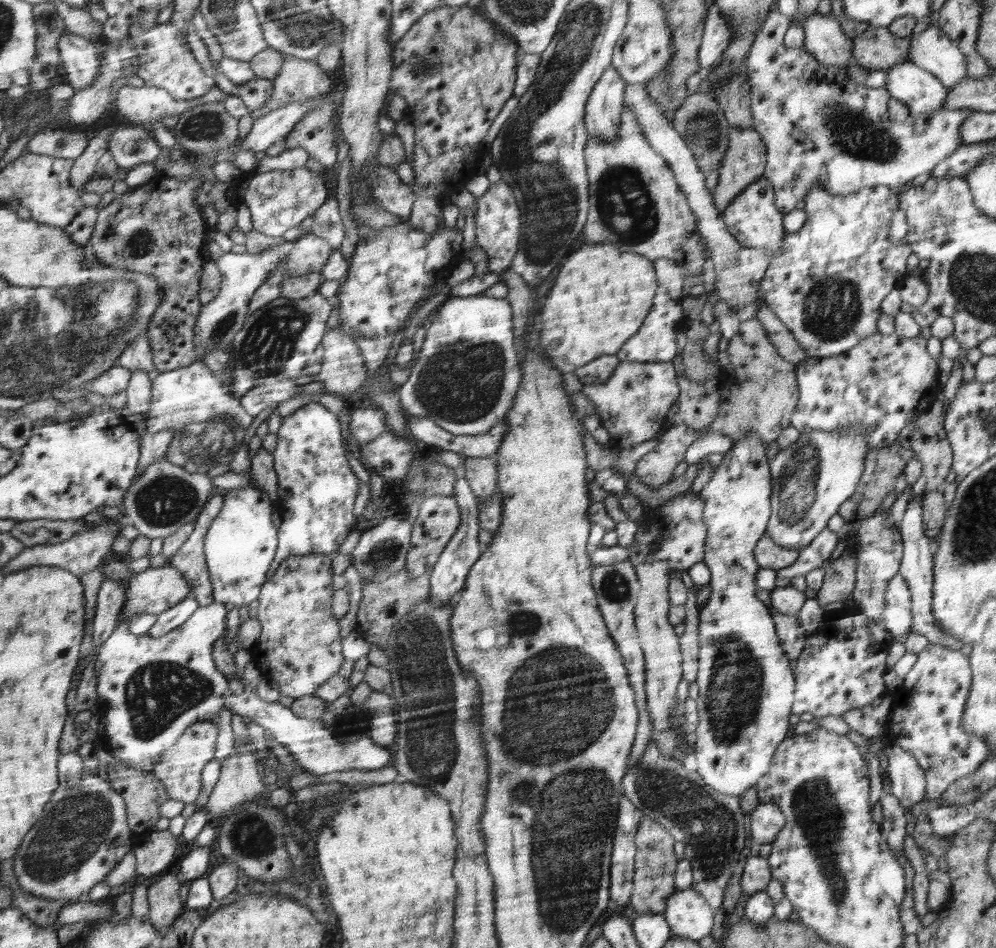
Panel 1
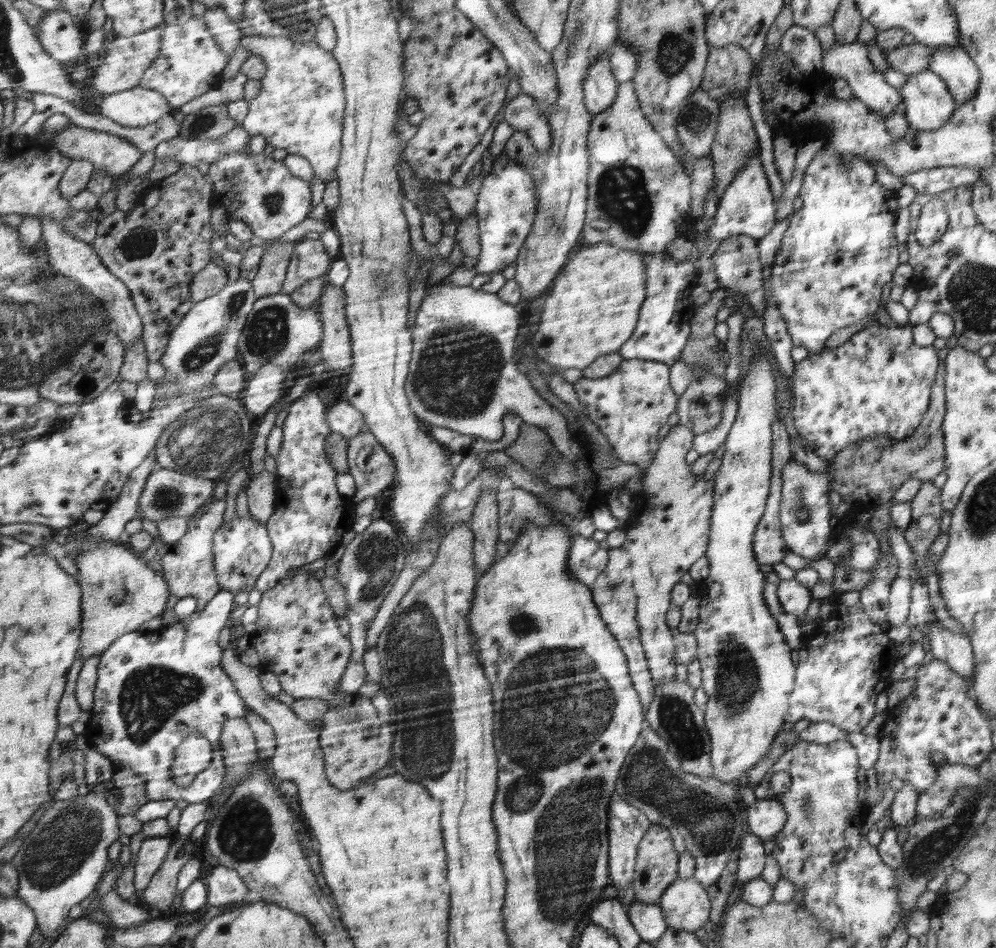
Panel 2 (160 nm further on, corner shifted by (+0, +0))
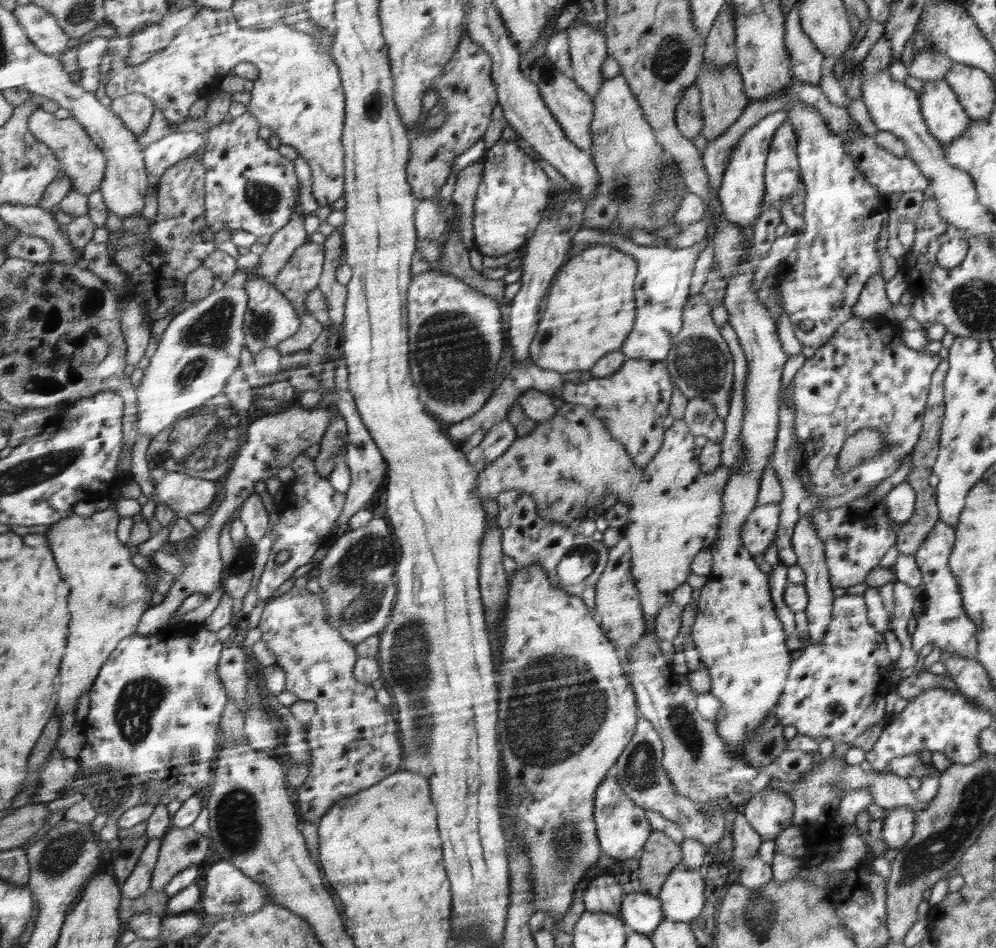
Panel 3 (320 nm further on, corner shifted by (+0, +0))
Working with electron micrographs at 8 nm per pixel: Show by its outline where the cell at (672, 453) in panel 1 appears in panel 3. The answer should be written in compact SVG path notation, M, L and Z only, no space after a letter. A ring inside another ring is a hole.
M568 402L562 404L552 420L537 424L530 435L516 439L503 457L496 458L482 468L477 476L475 493L487 500L495 499L508 489L520 489L534 499L540 518L560 523L576 532L586 520L595 521L616 504L627 504L629 519L623 530L625 540L631 545L630 570L639 590L639 599L647 622L646 634L655 634L656 615L674 598L675 588L686 583L696 554L710 548L719 535L728 472L719 469L715 472L700 472L698 460L694 456L694 436L690 434L686 422L682 419L675 421L668 428L665 445L660 447L651 463L644 468L638 468L632 462L631 456L628 456L624 444L612 437L600 418L592 416L592 411L588 408Z

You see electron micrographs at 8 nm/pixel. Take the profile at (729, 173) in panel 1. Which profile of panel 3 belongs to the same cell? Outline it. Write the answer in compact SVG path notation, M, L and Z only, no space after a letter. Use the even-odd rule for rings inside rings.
M707 62L702 64L696 85L702 93L703 131L701 134L708 141L726 132L738 120L742 108L748 104L746 90L742 90L742 79L732 63L720 68L711 67Z

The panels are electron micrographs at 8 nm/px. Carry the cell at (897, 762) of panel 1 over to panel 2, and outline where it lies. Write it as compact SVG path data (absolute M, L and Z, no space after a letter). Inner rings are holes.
M906 780L904 782L905 785L902 789L896 791L889 810L894 828L897 832L899 829L907 830L916 821L916 818L918 818L915 808L918 804L921 791L909 784Z

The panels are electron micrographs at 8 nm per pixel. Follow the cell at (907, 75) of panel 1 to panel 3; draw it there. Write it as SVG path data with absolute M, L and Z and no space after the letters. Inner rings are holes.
M945 80L924 81L919 96L925 123L942 145L950 144L969 130L970 114Z

